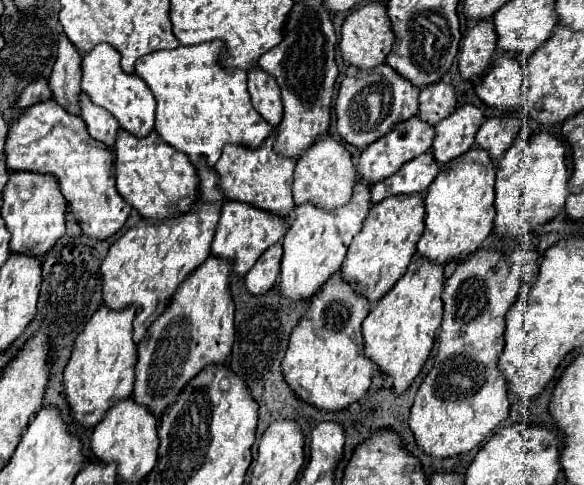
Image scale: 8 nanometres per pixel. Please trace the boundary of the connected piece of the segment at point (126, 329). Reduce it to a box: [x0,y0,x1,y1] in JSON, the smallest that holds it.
[64,304,138,428]

